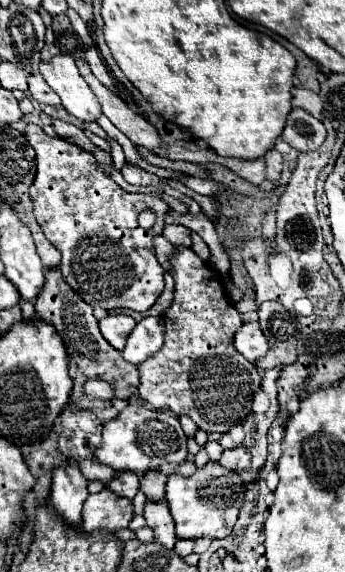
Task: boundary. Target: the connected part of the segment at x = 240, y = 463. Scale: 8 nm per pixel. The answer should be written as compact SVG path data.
M245 446L233 448L233 450L225 450L219 464L235 474L245 474L251 468L251 454Z

